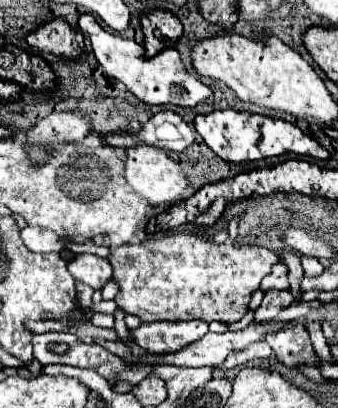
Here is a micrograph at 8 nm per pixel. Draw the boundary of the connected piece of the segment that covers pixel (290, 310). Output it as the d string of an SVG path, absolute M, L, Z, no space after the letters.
M312 300L312 302L296 302L294 301L290 306L288 306L288 308L285 308L278 316L278 318L276 318L276 320L271 321L271 322L276 322L276 321L289 321L289 320L293 320L296 318L299 318L300 316L304 316L308 310L310 308L318 308L318 306L320 306L320 302L318 302L318 300Z

